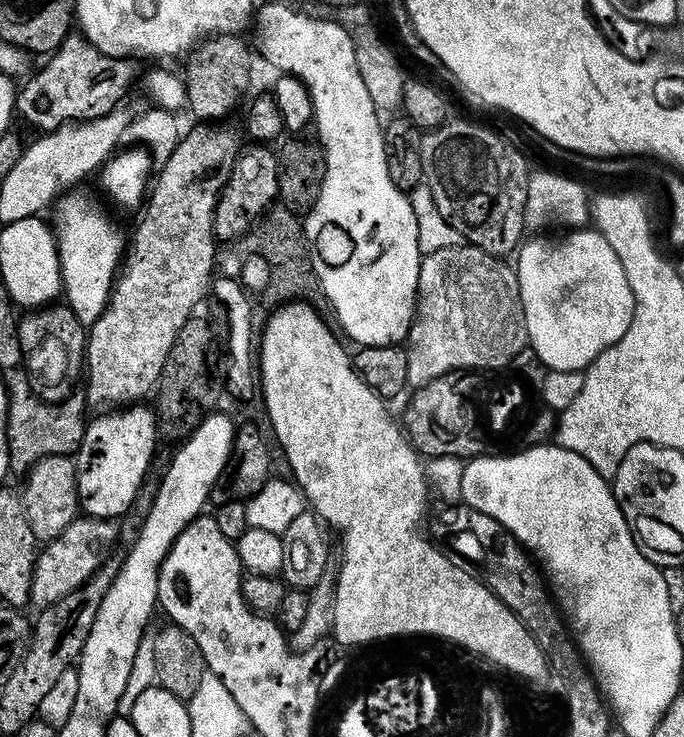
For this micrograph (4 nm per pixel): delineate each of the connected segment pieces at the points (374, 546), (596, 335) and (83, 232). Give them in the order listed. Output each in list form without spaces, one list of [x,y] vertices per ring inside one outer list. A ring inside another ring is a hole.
[[[284,303],[271,314],[273,316],[269,318],[268,325],[264,328],[264,337],[260,340],[260,358],[258,354],[258,384],[264,387],[262,403],[268,409],[270,422],[274,422],[274,434],[278,434],[278,442],[282,442],[282,446],[286,450],[286,458],[290,458],[291,479],[296,487],[303,492],[311,511],[315,512],[331,531],[333,528],[334,531],[340,532],[338,553],[341,558],[341,568],[337,578],[337,601],[333,622],[339,629],[340,637],[343,637],[343,640],[364,640],[390,632],[431,629],[431,632],[443,633],[445,636],[455,637],[456,640],[463,641],[464,644],[471,644],[472,648],[480,649],[480,652],[492,656],[493,660],[505,663],[510,670],[523,673],[524,679],[528,682],[539,682],[538,680],[544,679],[547,681],[550,676],[548,660],[538,646],[536,639],[529,634],[527,626],[485,584],[471,576],[465,568],[455,564],[447,551],[439,543],[434,542],[426,531],[430,483],[426,475],[425,461],[422,459],[421,453],[412,447],[412,442],[402,431],[401,425],[397,421],[397,425],[392,421],[392,416],[388,413],[387,406],[384,405],[387,403],[378,393],[370,390],[370,386],[366,386],[364,379],[356,373],[353,357],[344,353],[346,351],[345,345],[335,340],[326,320],[316,312],[311,304]]]
[[[572,230],[561,236],[564,236],[561,240],[525,239],[518,249],[514,267],[520,283],[530,347],[550,370],[579,372],[587,369],[598,358],[598,354],[614,346],[614,342],[626,334],[634,318],[634,294],[630,290],[630,282],[626,282],[626,270],[622,270],[622,262],[618,262],[618,254],[614,254],[614,246],[606,242],[602,233]]]
[[[76,190],[61,195],[55,201],[56,224],[54,223],[54,235],[56,238],[56,252],[60,256],[60,278],[62,292],[66,299],[67,307],[71,308],[80,320],[81,324],[91,326],[99,316],[104,313],[104,307],[108,304],[108,297],[112,294],[114,281],[118,276],[118,269],[122,264],[122,257],[126,252],[126,232],[119,228],[114,221],[108,220],[108,216],[100,208],[92,208],[92,204],[84,196],[79,196]]]

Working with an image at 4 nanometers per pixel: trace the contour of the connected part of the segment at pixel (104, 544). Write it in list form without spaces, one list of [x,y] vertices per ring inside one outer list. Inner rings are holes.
[[[96,517],[77,518],[62,530],[62,534],[47,541],[36,557],[31,603],[36,606],[53,604],[84,585],[84,581],[89,580],[109,557],[108,550],[118,538],[117,526],[115,521]]]

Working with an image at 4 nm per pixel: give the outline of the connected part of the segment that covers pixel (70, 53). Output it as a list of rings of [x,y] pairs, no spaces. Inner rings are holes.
[[[70,34],[60,47],[47,57],[40,69],[23,81],[24,89],[14,96],[14,108],[28,124],[41,133],[54,131],[64,124],[96,119],[115,109],[132,83],[137,83],[137,61],[123,56],[107,56],[80,34]]]

